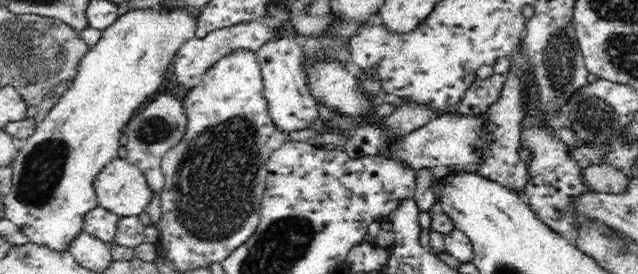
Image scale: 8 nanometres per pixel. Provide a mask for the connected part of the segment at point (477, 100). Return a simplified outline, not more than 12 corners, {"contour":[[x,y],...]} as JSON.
{"contour":[[506,74],[475,80],[456,113],[486,113],[506,85]]}

